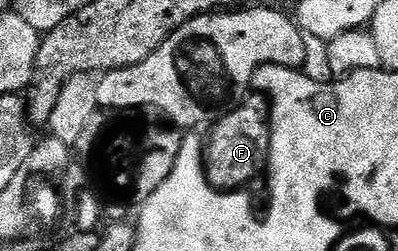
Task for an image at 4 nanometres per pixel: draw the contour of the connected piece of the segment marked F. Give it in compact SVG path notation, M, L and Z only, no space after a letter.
M251 92L236 105L234 110L224 114L210 127L211 138L205 142L205 169L207 172L207 183L213 188L213 192L219 193L219 198L247 198L247 210L250 215L263 217L269 212L270 197L264 196L266 183L264 174L267 171L269 152L273 150L271 143L271 99L262 92Z

